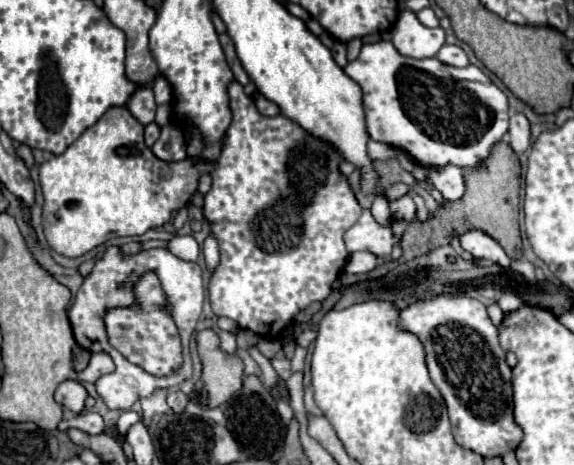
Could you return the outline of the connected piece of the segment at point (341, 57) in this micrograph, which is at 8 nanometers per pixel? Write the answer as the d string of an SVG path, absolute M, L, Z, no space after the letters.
M336 41L332 48L332 53L336 63L344 68L348 63L346 44Z

